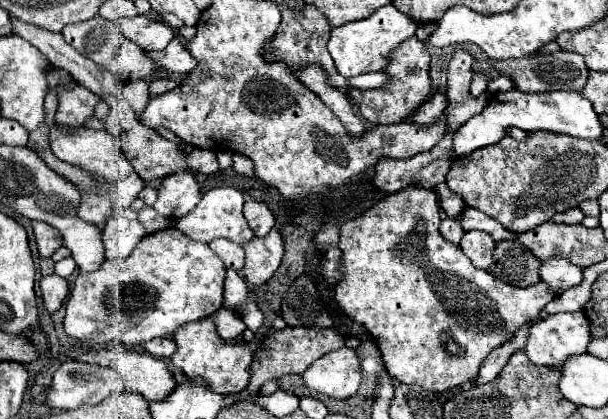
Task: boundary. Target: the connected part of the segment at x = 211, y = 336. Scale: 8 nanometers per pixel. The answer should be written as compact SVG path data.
M201 319L197 323L179 327L175 331L175 343L177 351L171 355L171 361L189 379L203 379L211 391L221 395L235 395L247 387L253 363L253 349L245 341L227 343L225 339L221 339L213 319Z

